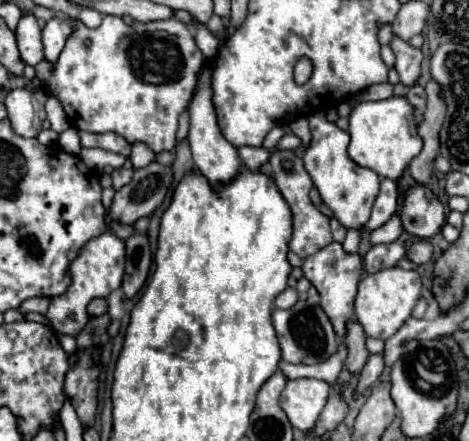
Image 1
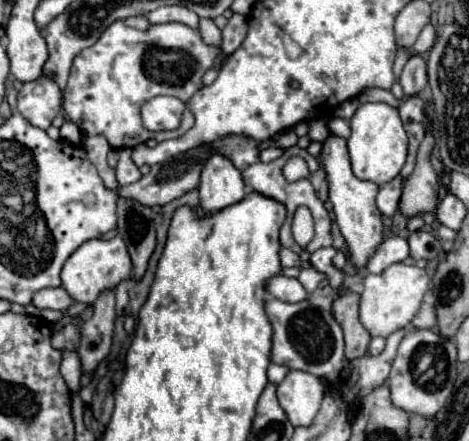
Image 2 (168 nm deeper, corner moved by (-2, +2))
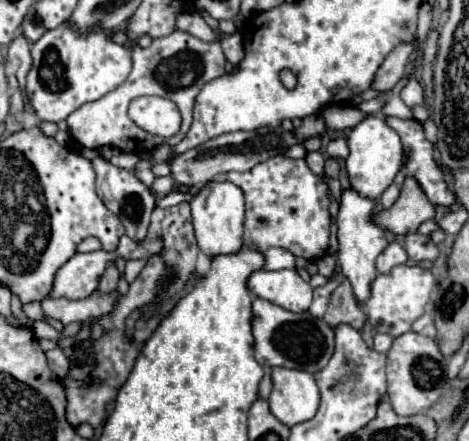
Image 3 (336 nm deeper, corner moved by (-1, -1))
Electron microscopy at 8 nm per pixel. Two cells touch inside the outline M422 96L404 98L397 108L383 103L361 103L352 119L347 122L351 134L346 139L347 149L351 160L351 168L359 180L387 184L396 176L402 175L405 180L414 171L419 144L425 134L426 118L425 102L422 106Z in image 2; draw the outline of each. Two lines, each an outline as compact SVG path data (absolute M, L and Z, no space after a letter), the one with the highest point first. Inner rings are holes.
M422 96L407 97L397 106L402 125L408 135L407 157L400 172L404 180L414 171L419 144L429 132L428 128L424 129L424 120L427 121L427 118L425 102L422 106L421 98Z
M361 103L352 119L347 122L351 134L346 143L356 178L374 182L380 187L400 175L407 157L408 135L397 108L383 103Z

